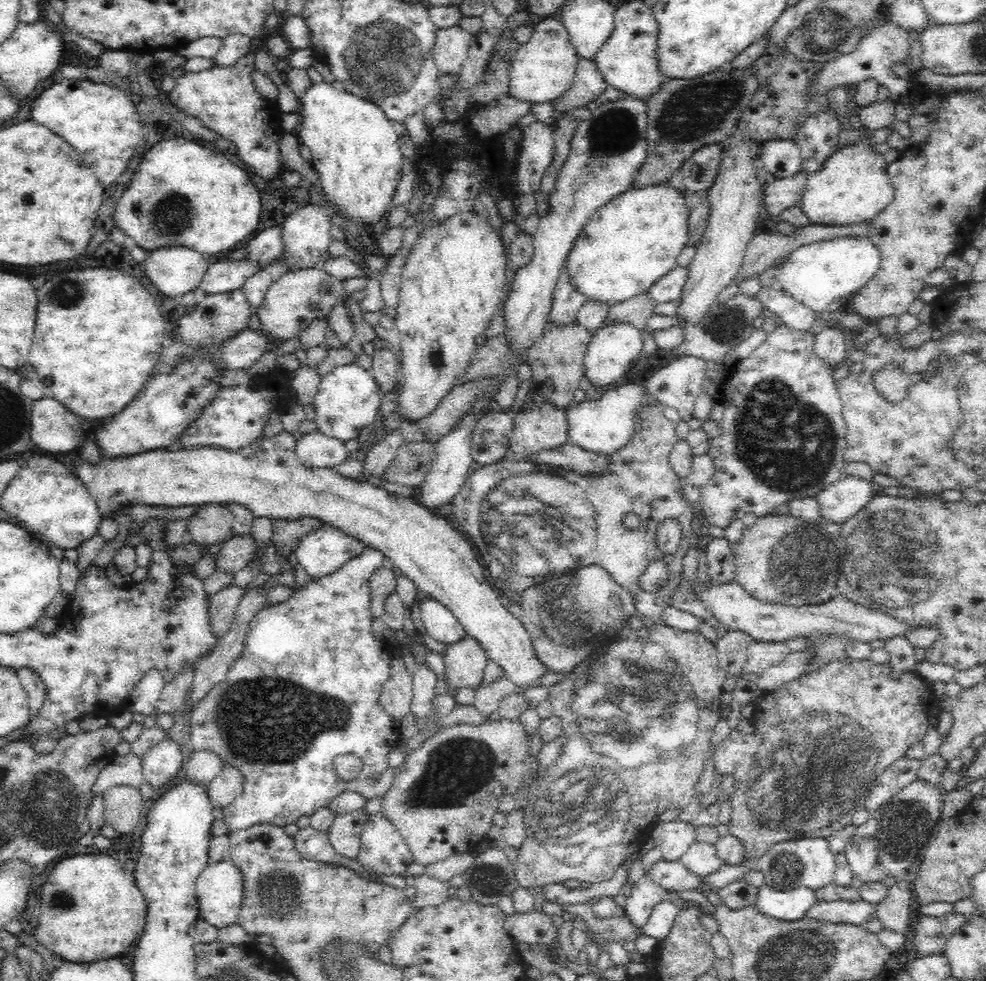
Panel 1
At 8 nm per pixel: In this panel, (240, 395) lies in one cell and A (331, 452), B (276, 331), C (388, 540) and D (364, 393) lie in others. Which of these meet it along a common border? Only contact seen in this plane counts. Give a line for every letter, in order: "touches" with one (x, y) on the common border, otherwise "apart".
A: apart
B: apart
C: touches (221, 448)
D: touches (317, 392)

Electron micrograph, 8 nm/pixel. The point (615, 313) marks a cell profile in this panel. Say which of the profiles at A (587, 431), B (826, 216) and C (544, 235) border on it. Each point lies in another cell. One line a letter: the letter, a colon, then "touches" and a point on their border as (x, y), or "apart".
A: apart
B: apart
C: apart

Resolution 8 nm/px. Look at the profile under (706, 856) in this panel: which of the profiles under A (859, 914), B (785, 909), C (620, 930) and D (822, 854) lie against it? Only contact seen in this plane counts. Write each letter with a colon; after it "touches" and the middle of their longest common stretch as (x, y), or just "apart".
A: apart
B: apart
C: apart
D: touches (715, 871)

